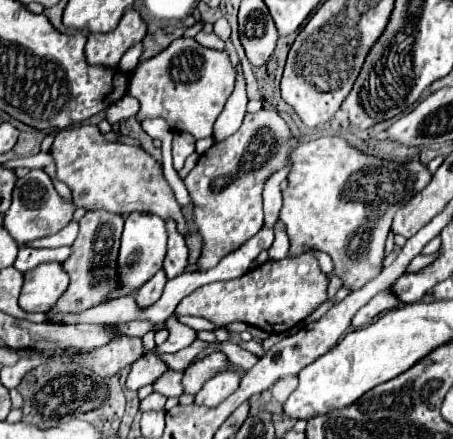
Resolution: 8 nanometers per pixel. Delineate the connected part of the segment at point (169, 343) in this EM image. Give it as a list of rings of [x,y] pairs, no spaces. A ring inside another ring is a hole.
[[[175,314],[165,320],[165,326],[169,330],[169,338],[161,346],[157,346],[159,352],[177,352],[195,340],[195,332],[189,326],[181,324]]]

